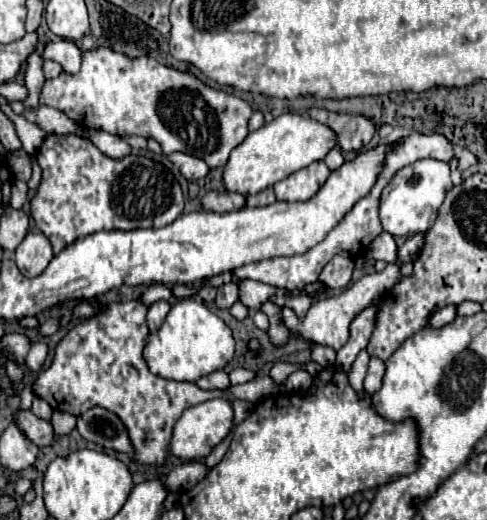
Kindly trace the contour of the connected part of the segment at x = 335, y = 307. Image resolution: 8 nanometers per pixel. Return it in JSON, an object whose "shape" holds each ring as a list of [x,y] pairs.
{"shape":[[[386,264],[386,268],[382,272],[374,272],[374,274],[368,274],[364,278],[360,278],[352,288],[348,288],[342,294],[318,298],[318,302],[310,306],[310,310],[308,310],[308,314],[306,314],[304,320],[298,320],[298,316],[294,314],[294,310],[282,308],[282,320],[284,320],[284,324],[286,324],[288,330],[300,332],[302,338],[306,338],[306,340],[310,340],[314,344],[322,344],[322,346],[330,346],[334,350],[340,350],[348,342],[348,336],[350,336],[348,330],[350,330],[352,318],[360,310],[364,310],[366,306],[370,306],[376,296],[382,296],[384,292],[388,292],[388,288],[392,288],[400,280],[402,280],[400,266],[398,264]]]}

